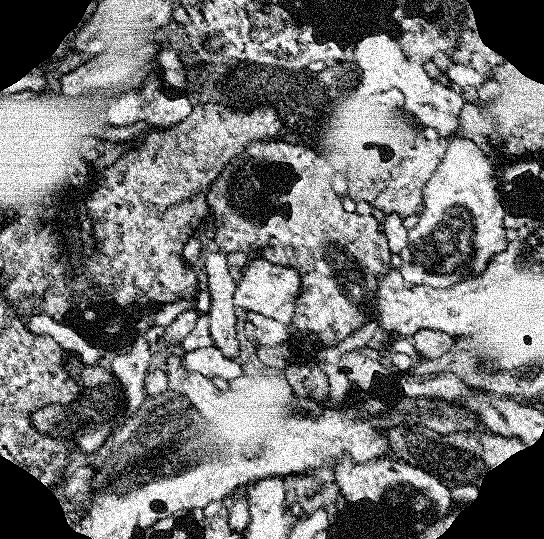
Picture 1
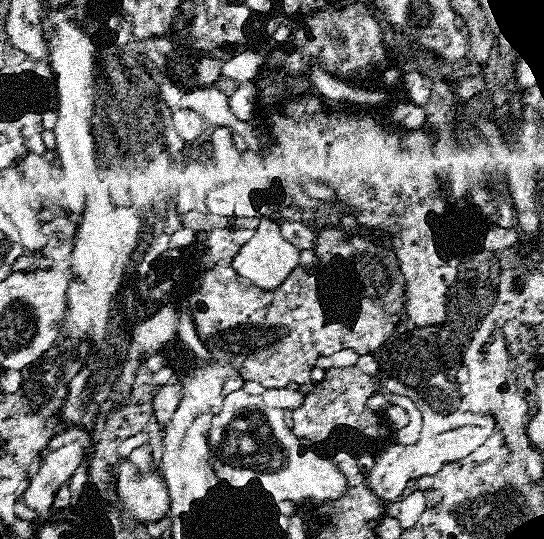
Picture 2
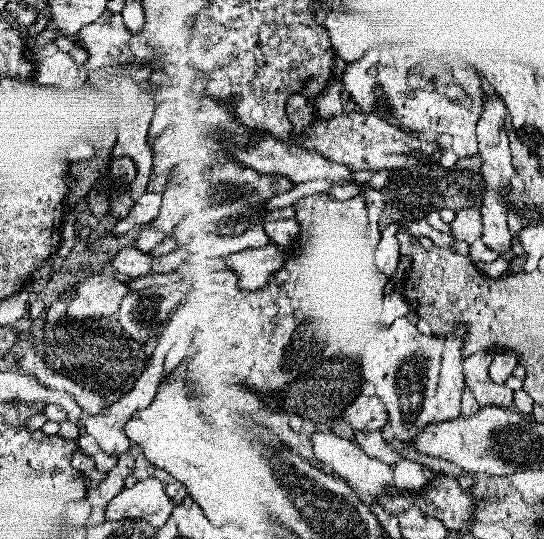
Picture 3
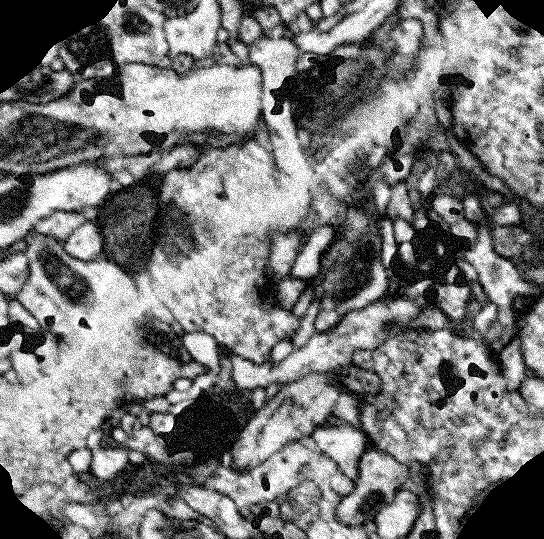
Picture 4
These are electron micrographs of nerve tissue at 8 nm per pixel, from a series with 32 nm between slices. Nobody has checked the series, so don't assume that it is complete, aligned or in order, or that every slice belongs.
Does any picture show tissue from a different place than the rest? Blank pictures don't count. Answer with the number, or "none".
none

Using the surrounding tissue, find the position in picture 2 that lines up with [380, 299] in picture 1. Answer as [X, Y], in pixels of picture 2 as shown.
[223, 362]

